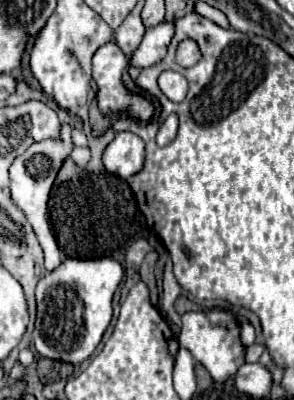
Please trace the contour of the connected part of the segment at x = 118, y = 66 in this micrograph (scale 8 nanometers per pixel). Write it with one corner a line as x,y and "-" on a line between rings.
108,41
104,43
96,55
92,57
92,77
94,81
98,83
98,105
100,105
100,111
104,115
112,115
112,113
120,113
120,115
132,115
134,119
140,119
140,121
148,121
152,115
154,115
154,107
152,103
142,97
142,95
132,95
124,83
122,83
122,73
126,71
128,67
128,57
124,55
124,51
120,51
120,47
116,47
116,43

